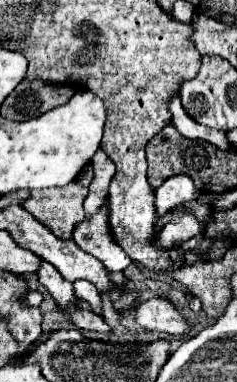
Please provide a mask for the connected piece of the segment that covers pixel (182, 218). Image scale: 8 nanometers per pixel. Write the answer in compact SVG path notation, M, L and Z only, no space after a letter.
M178 206L174 210L174 220L168 222L160 232L158 232L158 238L156 242L160 244L160 248L170 248L174 242L182 242L182 240L188 240L196 234L200 234L200 222L188 214L182 206Z

